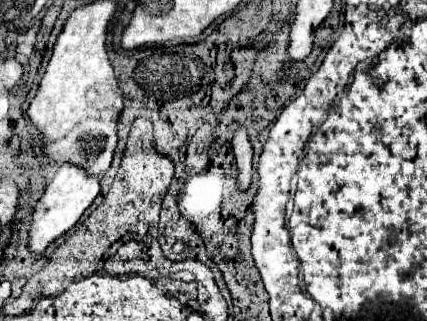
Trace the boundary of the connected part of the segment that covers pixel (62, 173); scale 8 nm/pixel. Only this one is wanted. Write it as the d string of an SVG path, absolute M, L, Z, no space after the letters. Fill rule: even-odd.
M61 165L53 177L53 181L45 187L45 193L35 205L35 211L31 215L29 225L29 241L27 249L31 253L43 253L49 243L53 243L57 237L65 235L85 213L85 209L93 203L93 199L99 195L99 179L85 173L85 169L75 165Z

